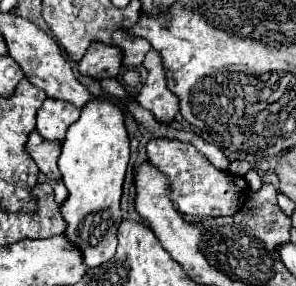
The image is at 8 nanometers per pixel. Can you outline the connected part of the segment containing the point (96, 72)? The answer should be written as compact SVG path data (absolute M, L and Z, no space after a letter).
M92 43L86 55L80 61L80 73L90 75L94 79L118 77L122 69L122 51L118 47L110 47L104 43Z

